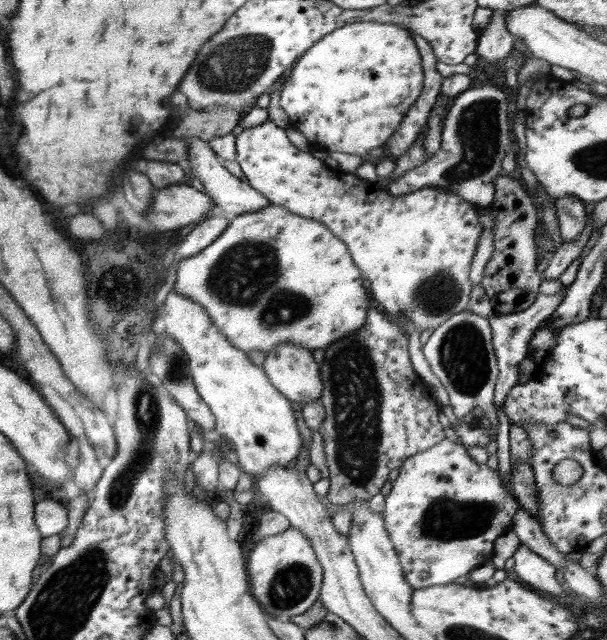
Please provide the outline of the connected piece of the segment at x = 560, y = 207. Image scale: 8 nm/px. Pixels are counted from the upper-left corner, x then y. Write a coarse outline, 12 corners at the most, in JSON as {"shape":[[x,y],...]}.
{"shape":[[578,197],[555,200],[562,243],[578,242],[588,226]]}

